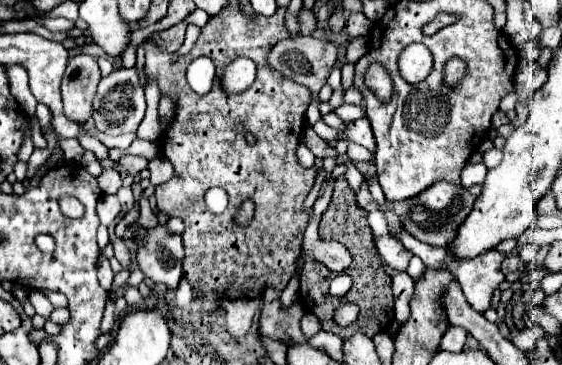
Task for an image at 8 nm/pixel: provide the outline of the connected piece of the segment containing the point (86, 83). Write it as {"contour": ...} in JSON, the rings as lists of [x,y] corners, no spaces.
{"contour":[[[79,53],[69,59],[61,81],[63,113],[69,121],[75,121],[81,125],[91,119],[93,97],[97,93],[99,79],[101,79],[99,65],[93,57]]]}

